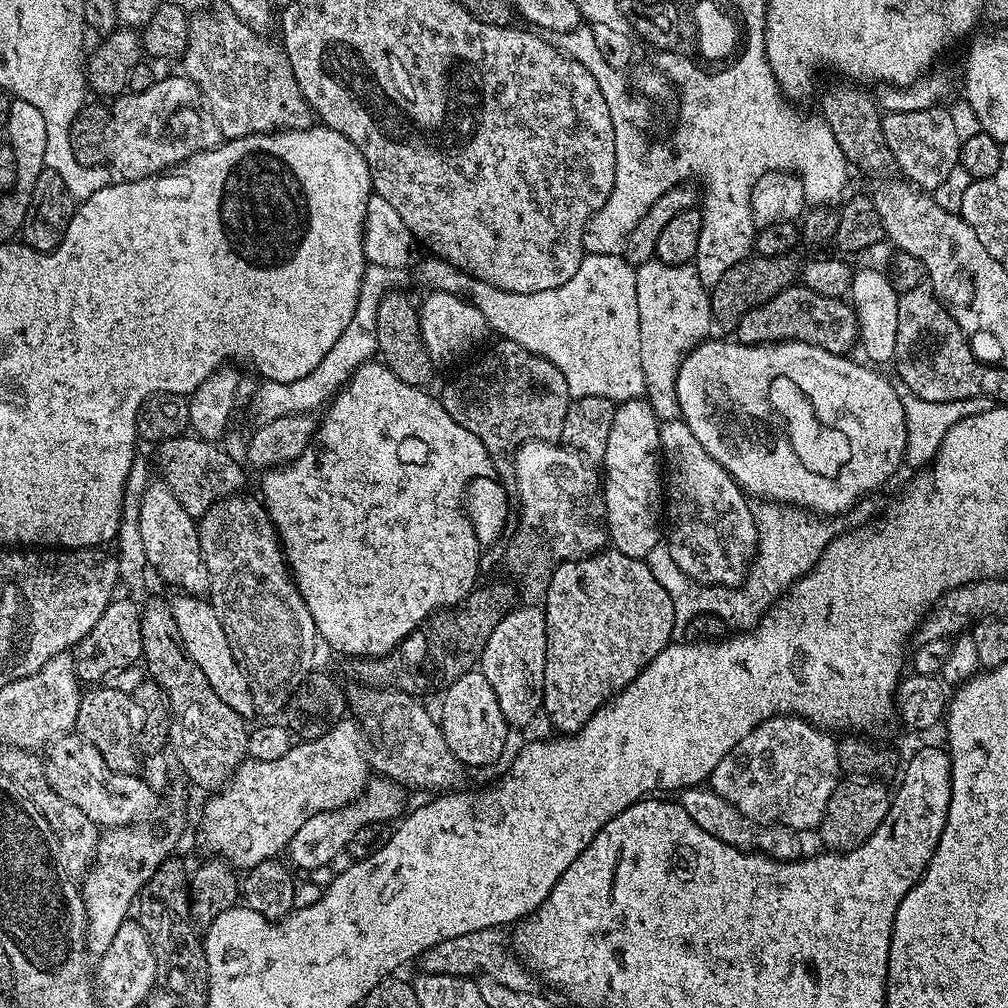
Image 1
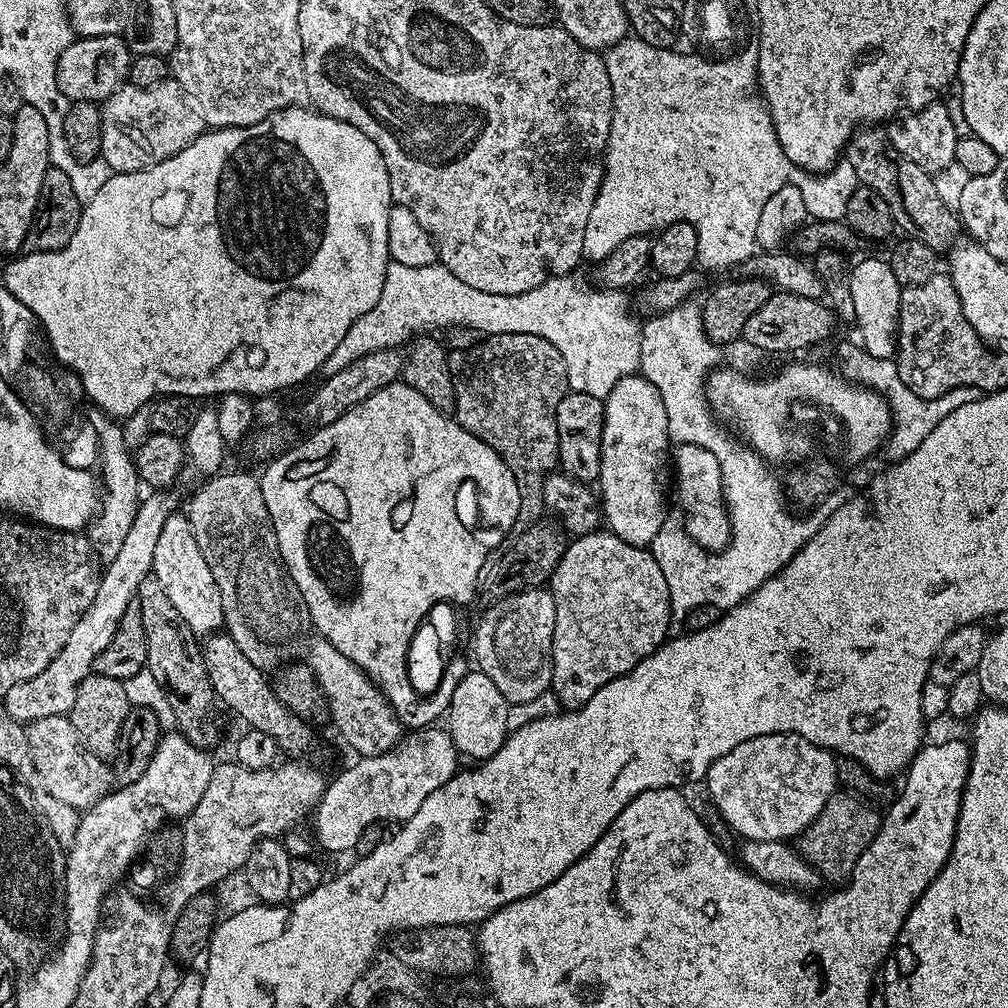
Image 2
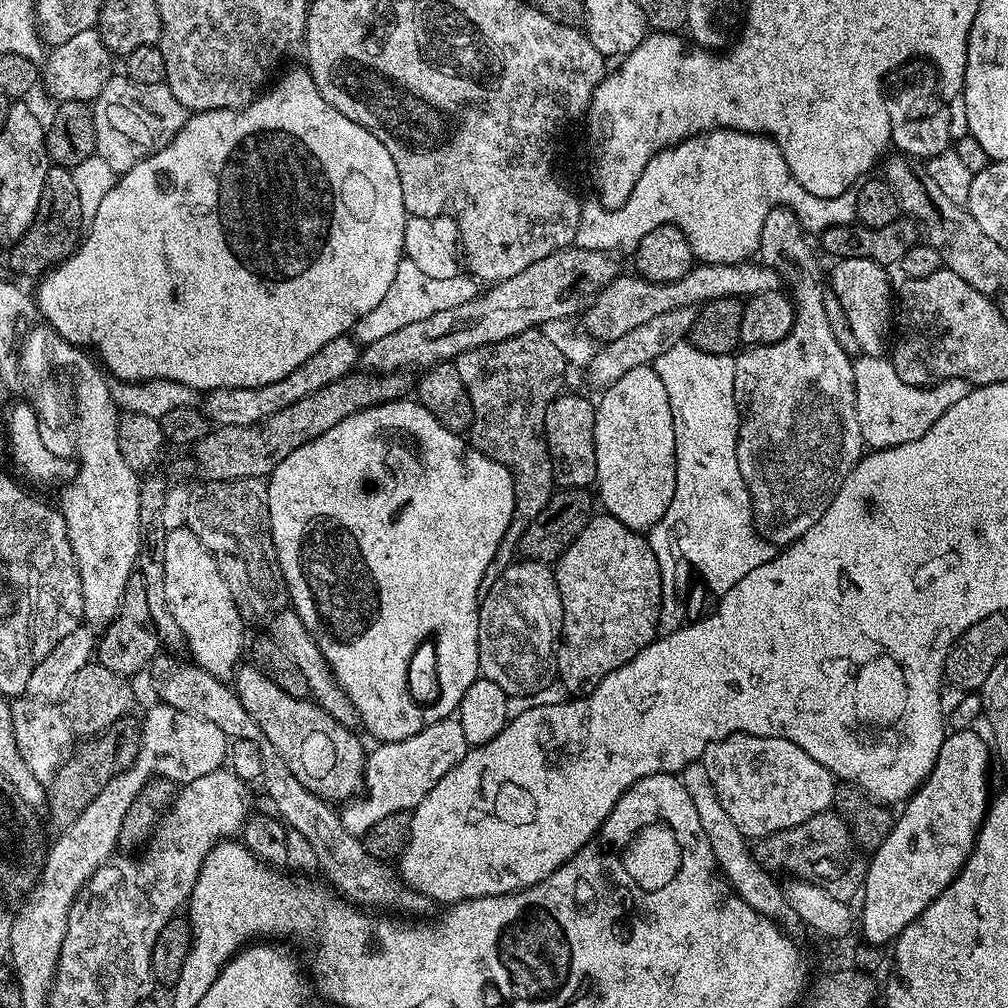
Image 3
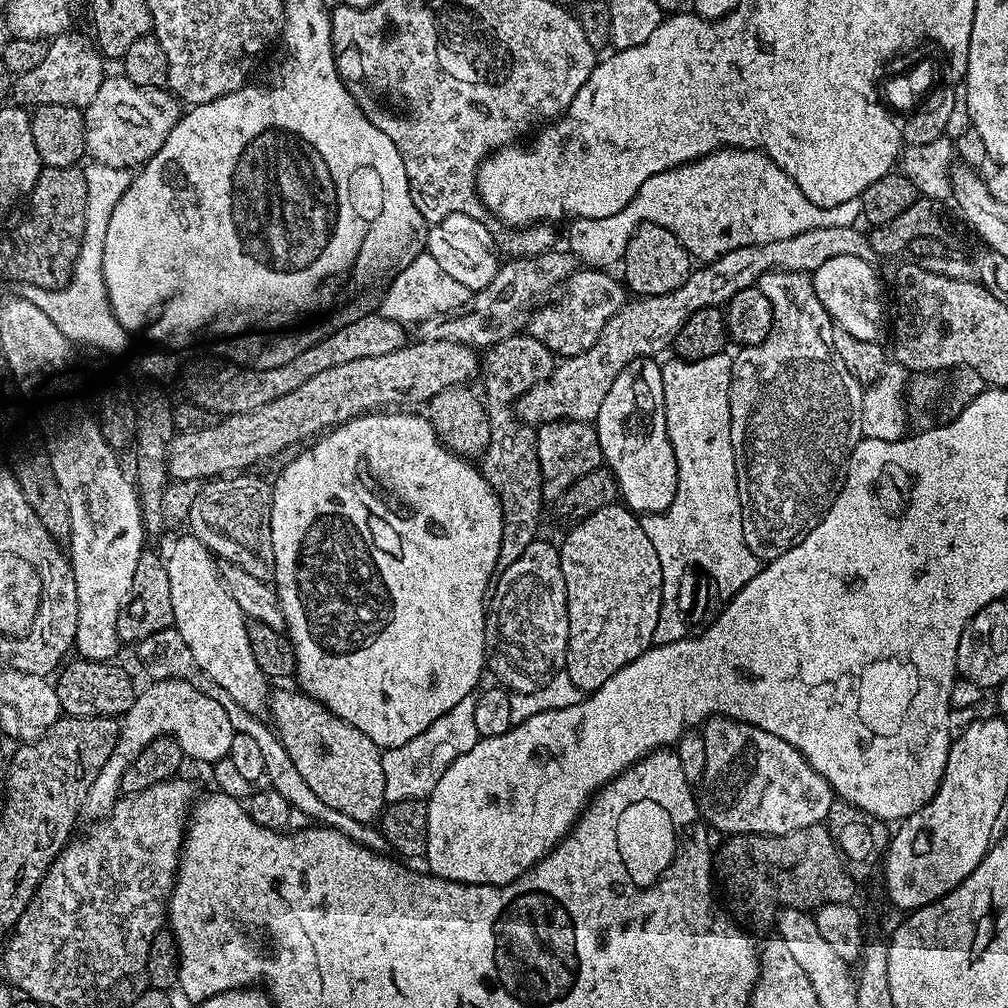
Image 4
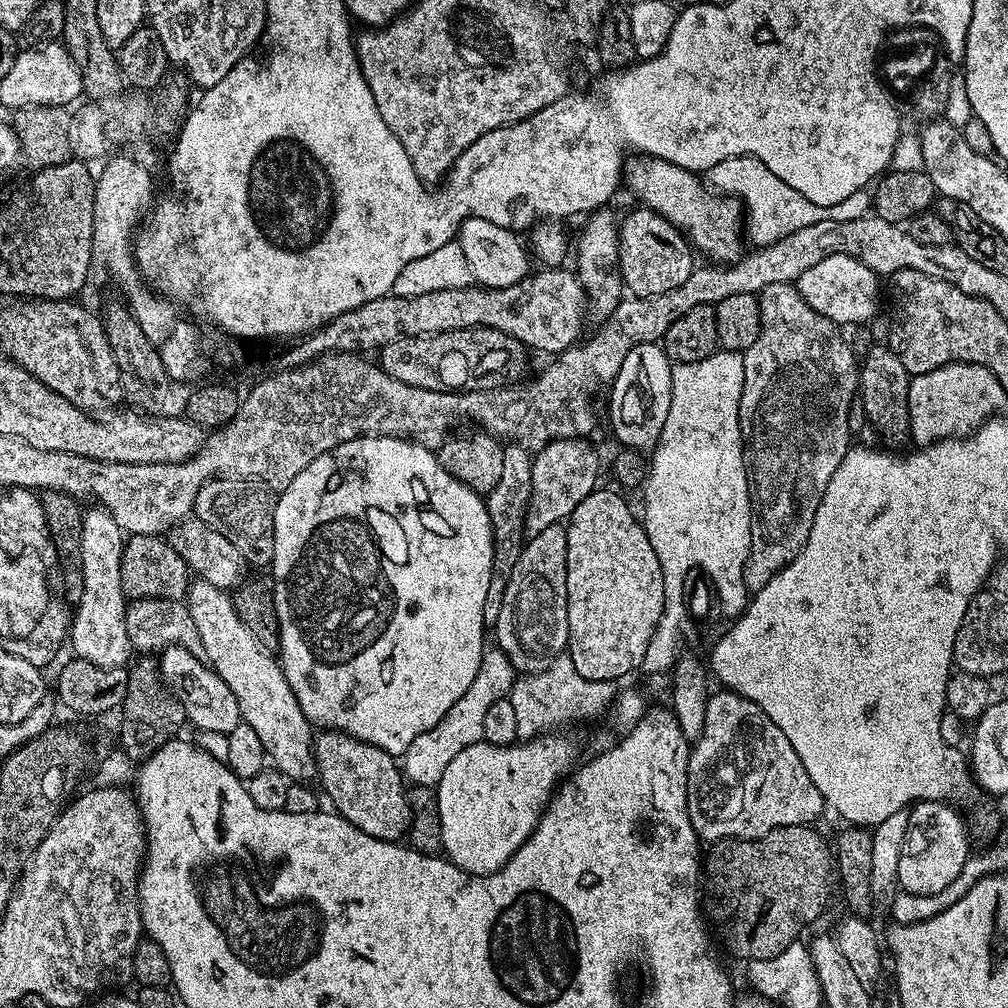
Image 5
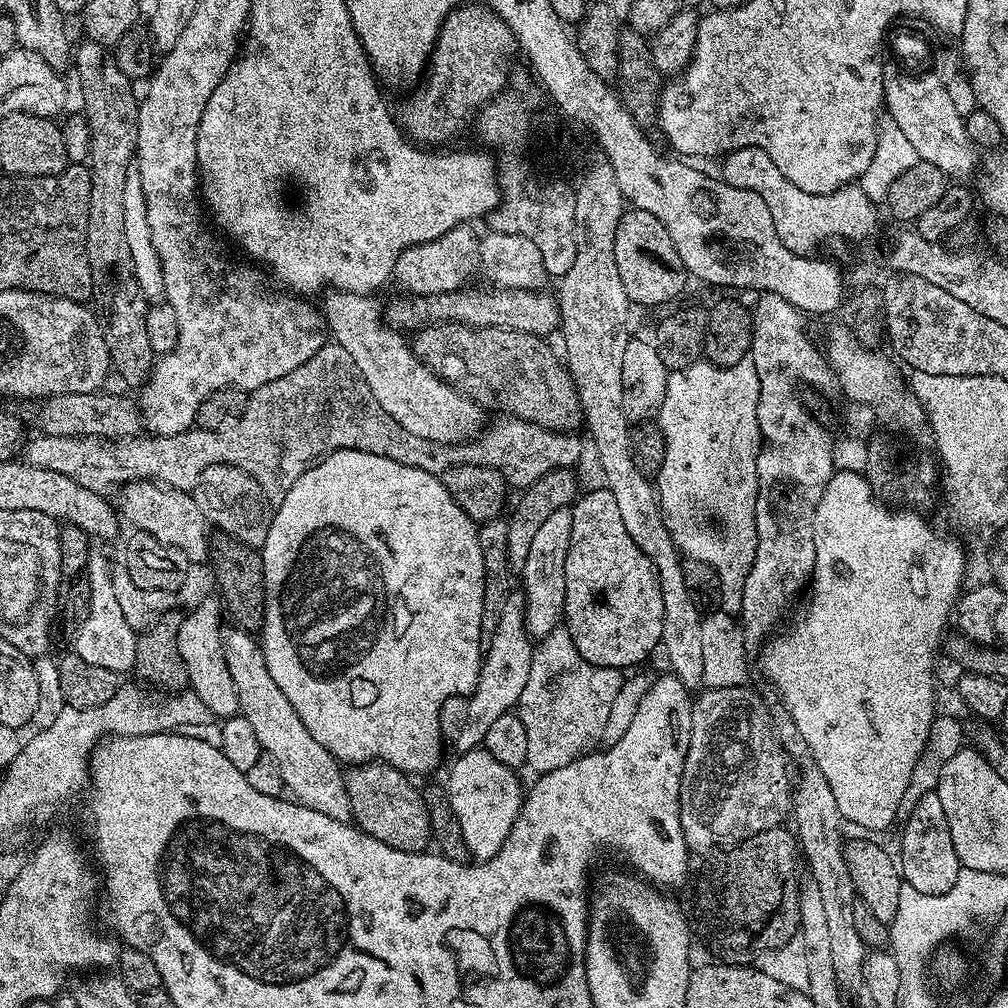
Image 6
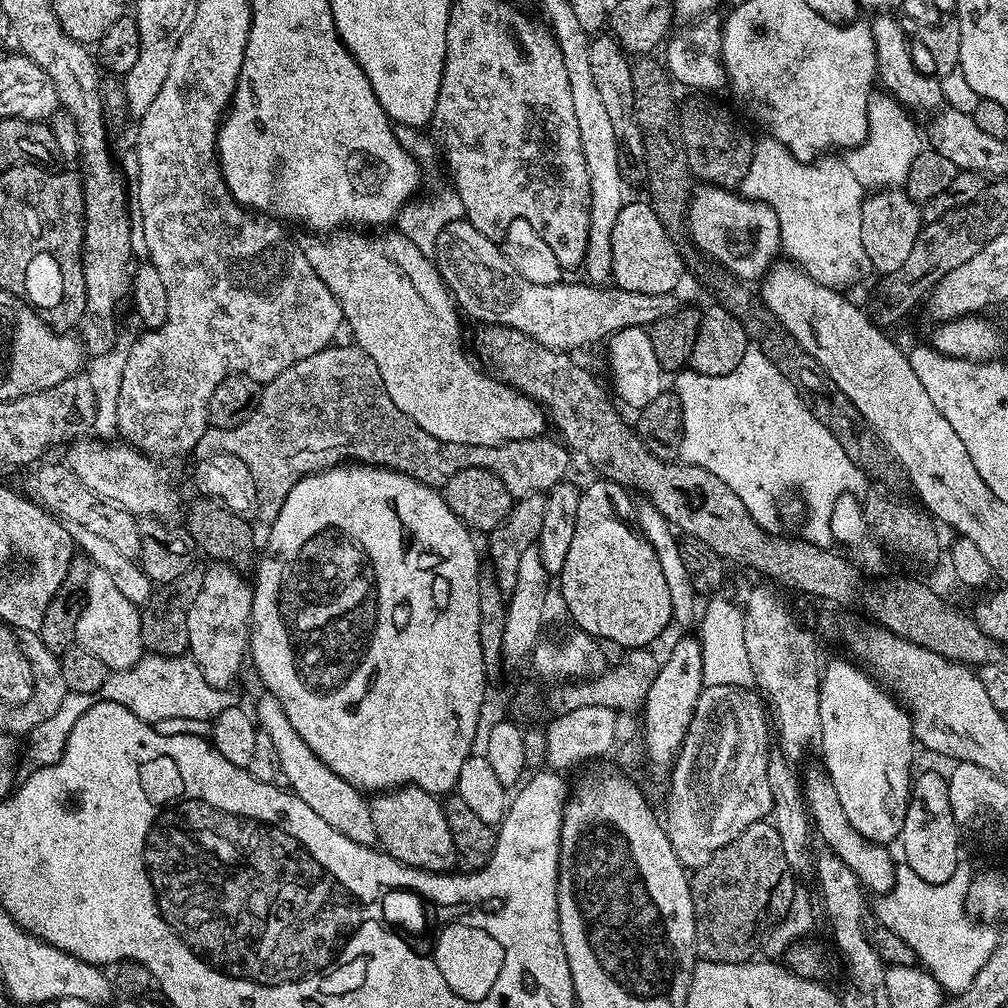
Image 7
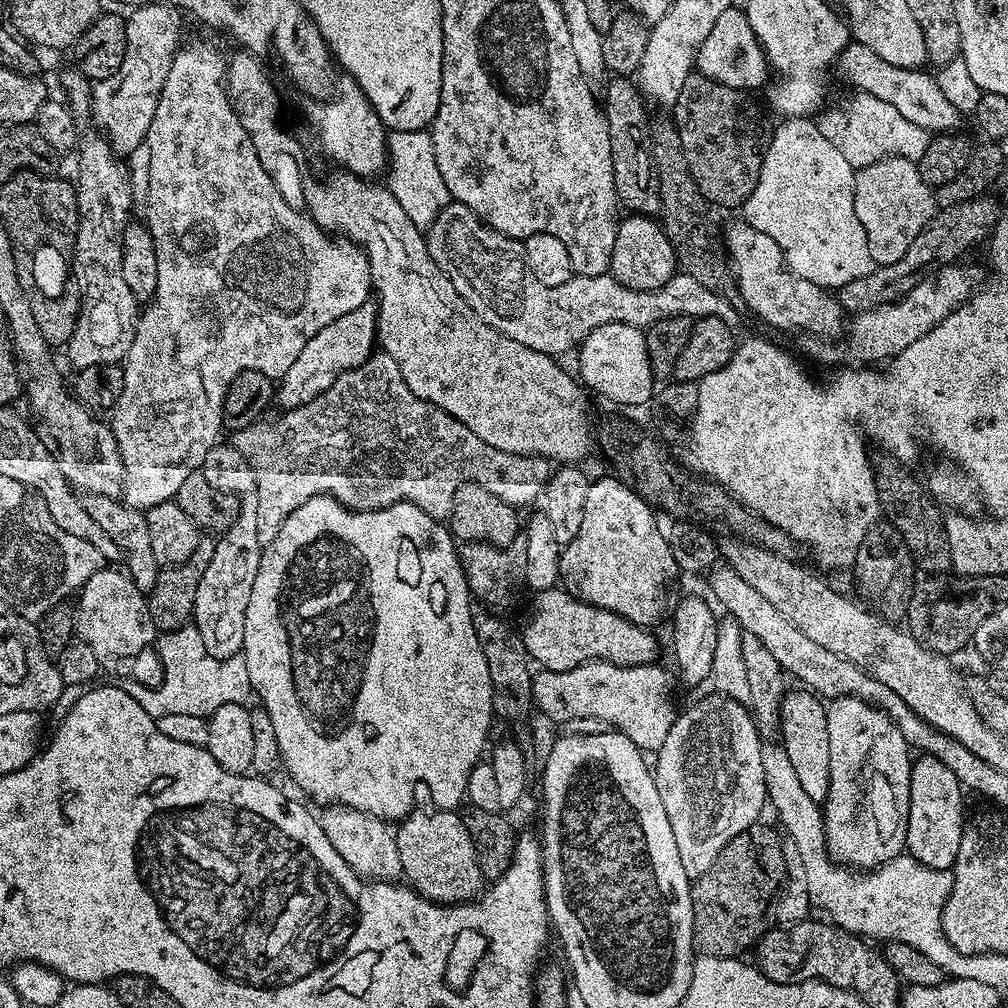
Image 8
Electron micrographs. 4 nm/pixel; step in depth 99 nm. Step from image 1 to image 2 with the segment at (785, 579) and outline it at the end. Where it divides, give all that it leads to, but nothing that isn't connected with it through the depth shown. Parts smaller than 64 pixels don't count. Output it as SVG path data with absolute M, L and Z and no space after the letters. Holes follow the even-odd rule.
M684 356L678 364L678 380L680 380L680 396L682 404L676 406L667 404L666 422L668 423L668 439L673 445L693 444L705 450L710 450L711 454L718 460L721 467L721 486L724 491L724 506L728 509L728 520L732 523L732 539L728 541L728 547L723 552L710 553L705 548L700 548L695 544L687 532L679 527L665 526L661 532L653 538L650 551L652 557L658 562L662 569L662 575L666 578L666 586L670 590L670 606L672 607L672 624L678 626L695 608L704 608L709 604L712 608L727 610L733 608L735 604L741 604L762 582L766 582L774 573L781 572L786 565L792 561L794 554L814 538L814 534L823 526L828 515L839 508L850 499L849 493L843 490L831 492L824 497L819 506L813 507L807 513L805 520L795 520L788 513L789 505L786 503L785 493L778 485L772 481L772 476L768 473L769 465L761 457L749 448L743 440L737 438L723 423L718 422L709 403L706 399L706 381L709 372L721 367L722 360L712 358L688 358Z

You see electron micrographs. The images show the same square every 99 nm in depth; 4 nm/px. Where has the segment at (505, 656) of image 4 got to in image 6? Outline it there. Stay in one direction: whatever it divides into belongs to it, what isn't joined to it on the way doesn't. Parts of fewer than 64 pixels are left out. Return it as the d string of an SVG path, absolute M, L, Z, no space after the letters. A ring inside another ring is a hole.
M571 507L559 508L542 522L537 530L530 554L522 569L524 575L524 624L529 636L541 638L555 630L561 623L566 602L566 554L570 550L570 530L574 526Z

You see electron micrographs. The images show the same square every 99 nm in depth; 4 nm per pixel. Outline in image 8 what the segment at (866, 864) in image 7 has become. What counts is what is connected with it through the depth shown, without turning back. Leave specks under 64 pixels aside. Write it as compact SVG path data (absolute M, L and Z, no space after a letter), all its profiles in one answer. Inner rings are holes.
M811 690L789 691L780 704L779 739L806 794L823 805L830 790L830 726L825 701Z

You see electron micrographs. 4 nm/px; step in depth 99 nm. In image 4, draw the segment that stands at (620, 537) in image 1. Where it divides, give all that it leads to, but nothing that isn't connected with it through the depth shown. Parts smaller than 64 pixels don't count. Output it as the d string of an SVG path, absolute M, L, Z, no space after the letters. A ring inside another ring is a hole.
M641 358L626 365L622 374L614 378L614 386L610 386L606 399L602 401L602 410L598 410L594 421L598 442L602 446L604 464L616 479L619 499L624 507L637 514L666 511L674 502L674 494L678 490L678 466L666 430L661 365L656 363L655 359Z

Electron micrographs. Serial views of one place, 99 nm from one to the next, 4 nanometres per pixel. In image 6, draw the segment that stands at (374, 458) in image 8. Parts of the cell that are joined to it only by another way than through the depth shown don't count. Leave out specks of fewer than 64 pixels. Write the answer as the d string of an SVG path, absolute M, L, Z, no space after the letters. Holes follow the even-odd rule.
M326 342L318 350L318 354L314 354L314 358L310 358L306 362L302 362L302 366L298 366L298 370L290 370L290 374L282 374L282 378L274 378L270 382L266 382L261 388L251 389L248 401L246 402L246 410L242 414L242 418L238 418L238 422L234 422L234 426L223 428L215 432L214 430L206 430L205 428L197 428L195 426L186 432L180 432L177 436L157 436L155 434L137 434L127 440L104 440L101 436L64 436L37 435L37 439L32 441L26 448L25 461L32 467L54 470L56 473L64 474L79 486L84 486L87 490L97 494L108 494L112 487L129 484L132 480L155 480L169 488L178 488L181 490L190 490L198 482L198 478L202 474L202 470L206 470L206 466L214 466L215 464L229 464L235 468L242 468L249 472L254 478L254 482L258 482L258 486L262 486L262 490L266 494L266 498L274 506L281 504L286 498L286 494L290 490L290 486L294 486L294 482L298 482L298 478L306 470L310 470L314 465L323 460L325 456L329 456L331 452L338 450L362 450L366 454L382 454L382 458L394 458L394 462L402 462L402 466L414 466L418 470L426 470L443 474L446 470L450 470L459 464L473 464L474 466L486 466L498 470L504 476L513 489L523 490L529 488L534 482L538 482L538 478L542 478L546 474L550 474L559 468L575 469L576 463L580 460L584 448L580 445L580 440L576 434L567 432L552 432L549 428L543 428L537 424L531 424L525 420L517 420L515 418L500 418L497 424L489 423L475 437L474 442L465 442L462 444L439 444L433 440L426 438L418 438L418 434L410 434L410 430L402 430L402 426L398 426L398 422L394 422L394 418L390 418L390 414L386 414L386 410L382 410L382 406L378 406L378 402L374 398L374 394L370 394L370 386L366 386L366 378L362 378L362 370L358 370L358 366L354 366L354 358L350 358L350 354L346 350L342 350L342 346L335 342Z

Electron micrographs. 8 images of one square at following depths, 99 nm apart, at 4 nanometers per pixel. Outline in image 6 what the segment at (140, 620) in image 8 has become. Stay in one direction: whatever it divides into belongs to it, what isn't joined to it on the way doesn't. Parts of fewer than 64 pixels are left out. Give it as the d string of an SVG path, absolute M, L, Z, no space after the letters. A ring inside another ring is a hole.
M93 550L88 563L90 578L90 614L86 614L86 622L76 632L74 637L75 655L86 658L94 666L103 666L105 670L114 670L121 674L131 673L136 667L136 638L137 633L126 622L122 609L114 598L114 586L110 563L100 550Z

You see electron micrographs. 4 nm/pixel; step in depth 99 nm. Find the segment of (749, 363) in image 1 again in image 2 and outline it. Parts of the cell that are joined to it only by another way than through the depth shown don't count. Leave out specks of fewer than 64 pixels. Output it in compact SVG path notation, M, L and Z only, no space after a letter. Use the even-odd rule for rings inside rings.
M788 364L764 381L751 380L721 366L708 374L706 399L713 413L768 462L786 460L803 446L804 428L800 424L824 423L830 435L848 440L848 456L852 460L864 460L875 452L877 455L892 431L892 412L883 396L816 364Z

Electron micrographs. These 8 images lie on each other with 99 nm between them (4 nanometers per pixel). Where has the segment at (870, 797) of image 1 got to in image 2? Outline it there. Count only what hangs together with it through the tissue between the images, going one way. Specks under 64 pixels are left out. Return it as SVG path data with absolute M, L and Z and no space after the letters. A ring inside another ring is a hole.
M838 790L826 802L826 806L810 822L810 826L798 837L798 851L809 866L815 868L825 881L847 881L858 858L880 829L881 813L876 813L869 801L848 790Z

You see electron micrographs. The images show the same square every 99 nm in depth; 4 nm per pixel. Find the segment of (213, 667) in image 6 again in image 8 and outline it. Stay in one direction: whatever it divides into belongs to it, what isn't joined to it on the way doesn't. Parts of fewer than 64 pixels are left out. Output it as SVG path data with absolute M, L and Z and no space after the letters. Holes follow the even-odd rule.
M248 494L241 499L240 513L219 539L216 540L214 558L198 582L198 594L194 594L192 620L206 650L214 658L228 660L241 655L246 630L246 606L250 606L250 590L254 590L254 578L258 578L260 553L258 542L258 498Z

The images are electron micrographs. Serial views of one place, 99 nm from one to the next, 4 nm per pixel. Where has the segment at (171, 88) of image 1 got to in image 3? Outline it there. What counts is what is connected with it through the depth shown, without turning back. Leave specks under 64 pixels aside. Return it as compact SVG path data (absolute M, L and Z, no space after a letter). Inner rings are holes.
M123 74L113 75L112 79L106 82L102 94L98 94L91 109L96 155L105 159L107 165L117 174L129 172L138 162L150 159L158 150L165 148L178 134L178 130L182 130L190 115L188 109L182 106L182 102L178 102L178 98L174 98L174 94L168 91L167 83L139 84Z

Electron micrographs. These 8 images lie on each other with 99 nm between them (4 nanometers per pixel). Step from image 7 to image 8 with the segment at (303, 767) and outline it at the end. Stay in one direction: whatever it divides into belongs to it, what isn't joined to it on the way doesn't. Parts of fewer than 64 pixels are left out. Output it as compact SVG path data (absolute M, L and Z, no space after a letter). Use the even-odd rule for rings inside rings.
M329 804L319 813L318 819L330 846L346 858L346 862L368 882L396 882L404 875L402 858L398 858L396 833L389 821L379 820L377 816L366 814L362 810L347 808L344 804Z

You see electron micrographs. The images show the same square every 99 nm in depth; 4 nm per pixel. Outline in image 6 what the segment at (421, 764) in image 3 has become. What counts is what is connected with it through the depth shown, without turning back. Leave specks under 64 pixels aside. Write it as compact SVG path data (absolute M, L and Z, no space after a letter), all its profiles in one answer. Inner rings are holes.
M514 590L506 602L506 607L502 610L502 618L498 618L498 630L494 630L490 642L483 649L478 682L465 703L468 705L464 708L464 725L456 732L455 751L457 753L469 752L471 748L481 747L492 723L496 719L502 718L502 714L511 712L517 707L519 699L522 697L522 690L525 689L529 679L533 649L533 637L529 636L528 628L524 624L524 598L519 591Z

